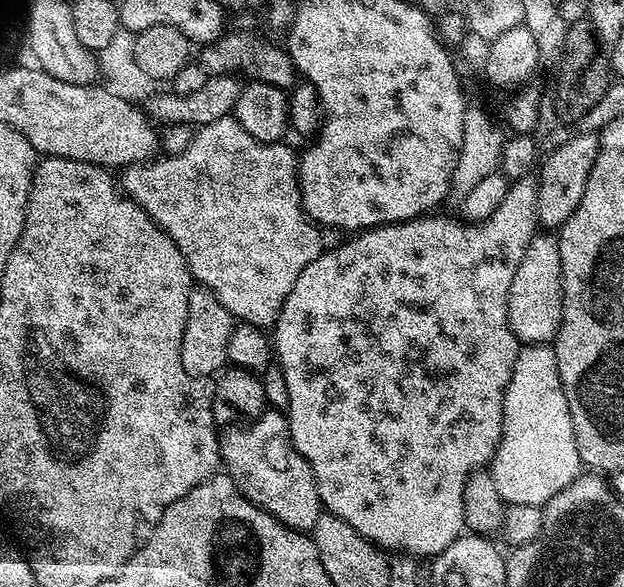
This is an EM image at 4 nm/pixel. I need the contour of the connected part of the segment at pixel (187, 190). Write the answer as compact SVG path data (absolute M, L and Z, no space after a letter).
M235 115L223 116L218 118L218 122L199 125L193 131L192 141L186 146L186 150L182 150L182 154L164 156L153 159L151 162L131 165L123 169L118 176L120 191L125 196L129 196L139 208L146 212L174 242L174 246L178 246L182 258L186 258L188 268L192 271L193 281L197 285L209 288L214 294L214 298L218 298L218 302L222 302L222 306L226 306L226 310L230 310L232 317L239 323L252 324L261 330L271 329L275 325L290 290L294 290L294 282L298 282L298 274L302 274L302 270L306 270L306 266L310 266L310 262L314 262L314 258L318 258L322 251L322 245L320 245L321 229L308 219L308 215L304 213L304 207L300 205L297 153L295 151L292 153L286 145L287 143L284 142L279 144L258 142L258 138L254 138L250 134L246 134L246 130L242 130L242 126L236 121Z

